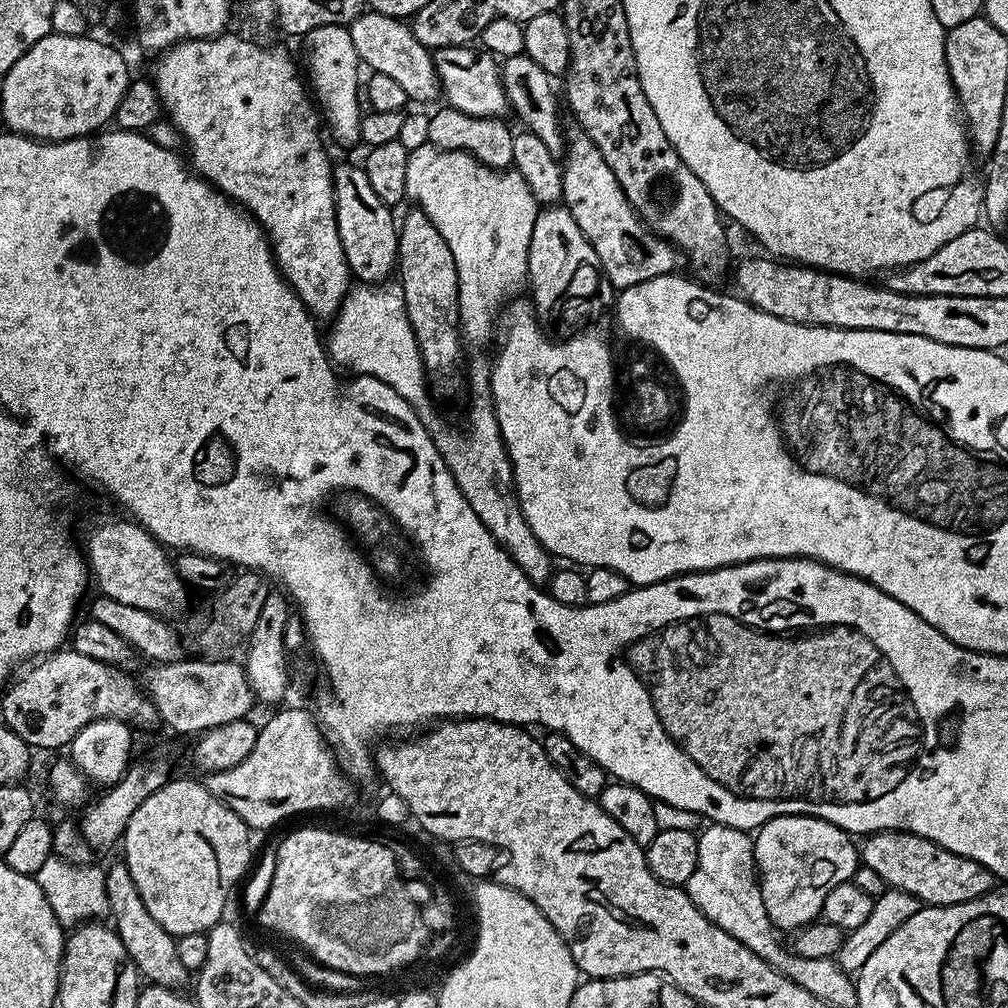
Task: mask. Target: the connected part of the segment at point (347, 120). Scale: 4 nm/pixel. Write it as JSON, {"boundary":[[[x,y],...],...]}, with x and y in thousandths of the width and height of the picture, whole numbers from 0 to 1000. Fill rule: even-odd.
{"boundary":[[[340,25],[313,27],[302,37],[304,43],[304,63],[307,82],[313,98],[319,108],[319,115],[328,137],[339,147],[358,144],[358,117],[353,100],[353,87],[359,76],[358,63],[347,39],[344,27]]]}

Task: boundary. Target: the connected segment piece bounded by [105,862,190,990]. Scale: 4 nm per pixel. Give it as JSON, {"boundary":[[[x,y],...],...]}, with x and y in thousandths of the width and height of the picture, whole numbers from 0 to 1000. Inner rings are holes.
{"boundary":[[[122,855],[106,858],[104,875],[107,904],[111,909],[115,908],[113,914],[115,926],[117,931],[121,931],[121,938],[125,938],[140,969],[152,976],[159,976],[162,980],[182,981],[182,976],[188,972],[188,965],[177,951],[176,930],[164,923],[157,915],[153,915],[153,907],[145,903],[145,895],[141,895],[141,887],[137,887],[137,879],[133,879],[133,871],[129,871],[127,858]]]}

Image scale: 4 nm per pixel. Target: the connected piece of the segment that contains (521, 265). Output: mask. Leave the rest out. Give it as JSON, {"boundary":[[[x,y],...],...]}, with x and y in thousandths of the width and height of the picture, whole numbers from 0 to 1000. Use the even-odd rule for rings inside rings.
{"boundary":[[[418,141],[405,152],[401,193],[406,199],[410,198],[408,201],[412,205],[421,209],[431,224],[435,224],[435,232],[442,236],[442,244],[446,244],[446,252],[450,252],[450,264],[454,268],[454,304],[459,336],[465,342],[482,340],[492,325],[492,313],[501,309],[502,303],[509,297],[508,290],[514,289],[516,281],[519,283],[522,278],[522,188],[518,173],[510,169],[487,167],[461,151],[447,151]]]}

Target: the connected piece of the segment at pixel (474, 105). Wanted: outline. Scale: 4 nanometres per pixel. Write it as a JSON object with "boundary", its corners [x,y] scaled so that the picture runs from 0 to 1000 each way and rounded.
{"boundary":[[[446,46],[432,49],[429,62],[437,79],[437,89],[443,106],[467,115],[499,116],[505,110],[500,83],[496,79],[496,63],[486,52],[468,46]]]}

